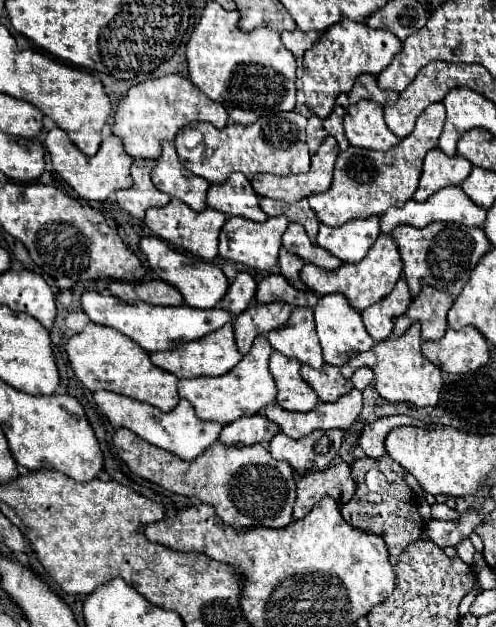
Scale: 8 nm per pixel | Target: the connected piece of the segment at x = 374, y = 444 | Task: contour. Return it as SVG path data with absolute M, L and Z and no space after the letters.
M385 416L375 420L373 424L367 424L361 438L359 438L359 446L365 450L367 456L371 458L381 458L387 454L385 450L385 438L393 428L399 426L427 426L421 420L409 418L409 416Z

